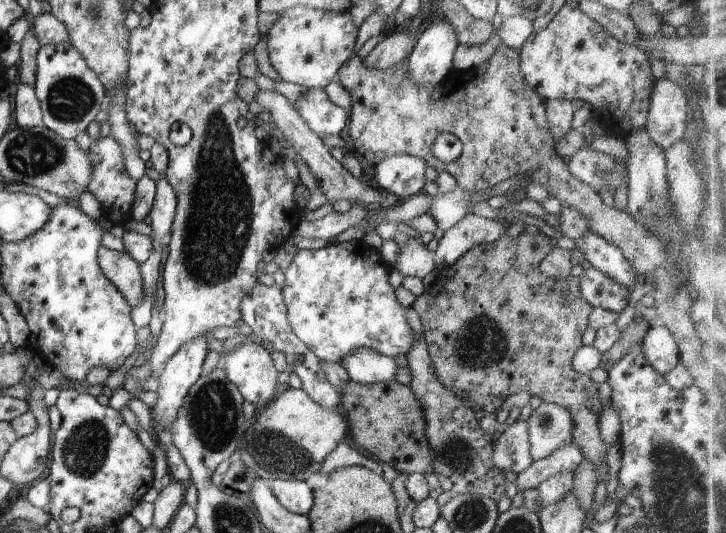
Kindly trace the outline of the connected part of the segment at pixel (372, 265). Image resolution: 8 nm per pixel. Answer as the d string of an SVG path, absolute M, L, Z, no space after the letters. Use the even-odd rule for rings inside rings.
M359 241L330 243L321 249L299 249L284 270L285 285L281 289L287 310L287 319L294 334L321 360L340 363L357 348L372 349L394 358L406 354L412 347L416 333L404 317L404 308L398 303L394 290L388 282L390 266L376 249Z

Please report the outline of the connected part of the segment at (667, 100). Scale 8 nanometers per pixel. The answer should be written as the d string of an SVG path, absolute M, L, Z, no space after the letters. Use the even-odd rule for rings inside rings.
M662 77L652 87L645 131L663 149L682 138L687 127L687 96L672 79Z

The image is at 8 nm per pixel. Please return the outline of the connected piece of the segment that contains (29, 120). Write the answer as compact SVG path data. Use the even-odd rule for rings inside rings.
M20 83L14 94L14 122L23 129L43 124L42 107L33 86Z

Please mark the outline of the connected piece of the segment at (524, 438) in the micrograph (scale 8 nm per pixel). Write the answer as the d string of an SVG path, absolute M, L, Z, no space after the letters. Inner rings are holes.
M516 419L504 430L500 438L493 442L493 469L490 474L500 471L520 474L534 461L530 456L528 421Z

